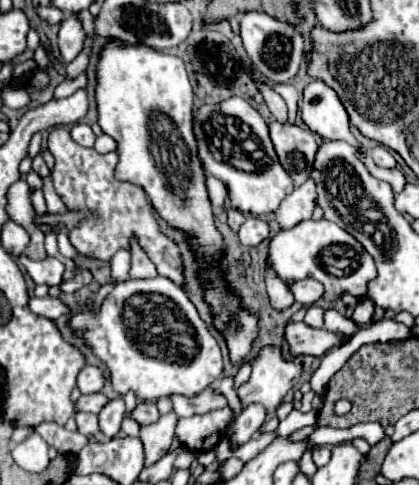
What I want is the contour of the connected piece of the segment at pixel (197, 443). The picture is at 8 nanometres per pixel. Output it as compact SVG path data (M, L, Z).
M229 407L209 411L205 415L181 417L177 421L175 435L189 451L207 451L213 449L225 435L229 421L231 421Z

